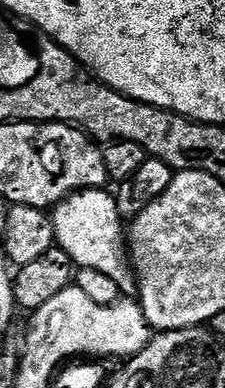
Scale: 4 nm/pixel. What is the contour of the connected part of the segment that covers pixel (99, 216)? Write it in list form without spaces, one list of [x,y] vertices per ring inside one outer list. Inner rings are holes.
[[[84,189],[53,208],[51,221],[55,242],[67,251],[73,264],[83,269],[97,269],[117,283],[121,294],[135,296],[138,286],[130,264],[124,220],[117,209],[115,196],[106,189]]]

